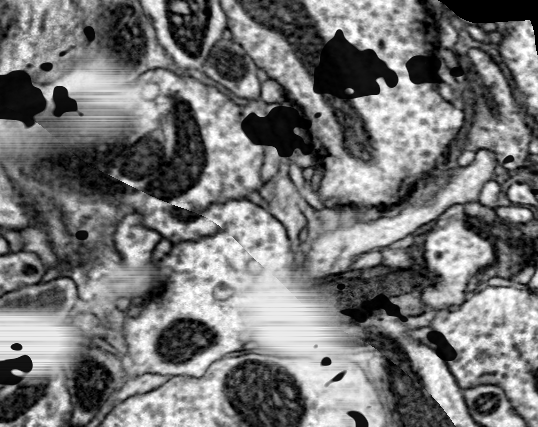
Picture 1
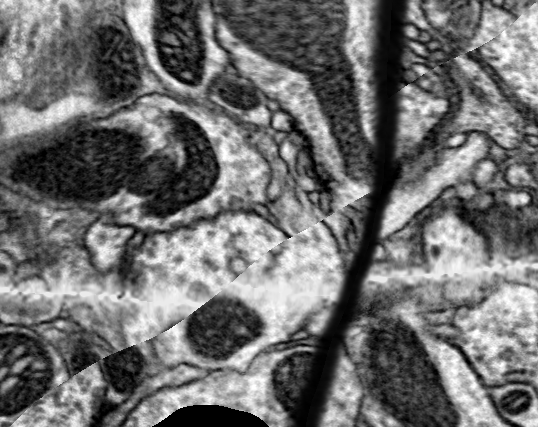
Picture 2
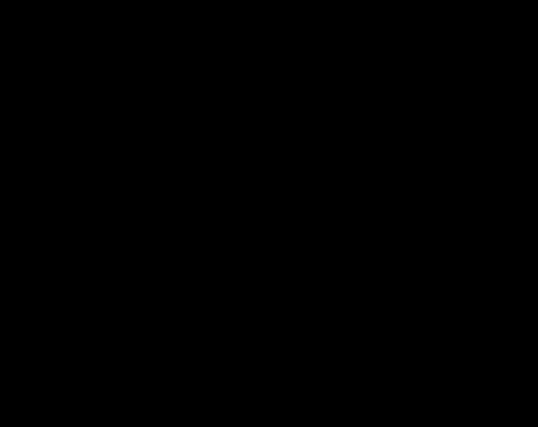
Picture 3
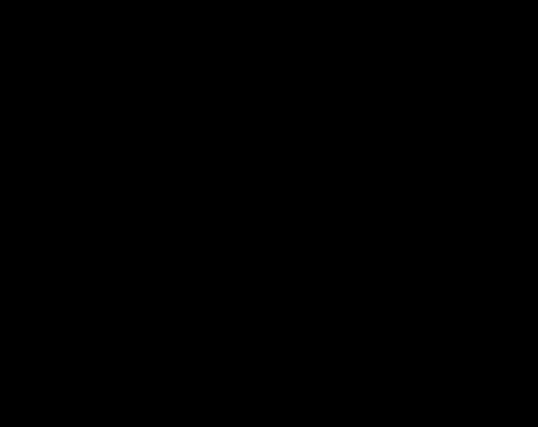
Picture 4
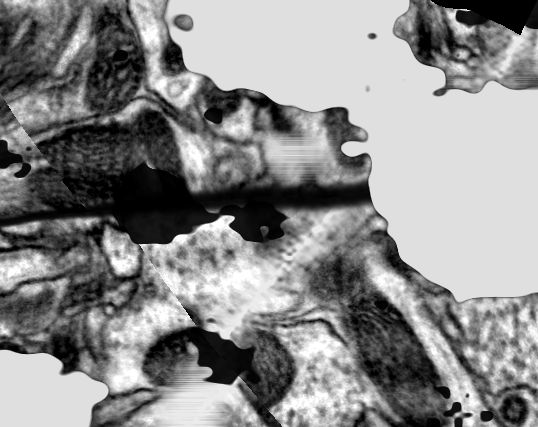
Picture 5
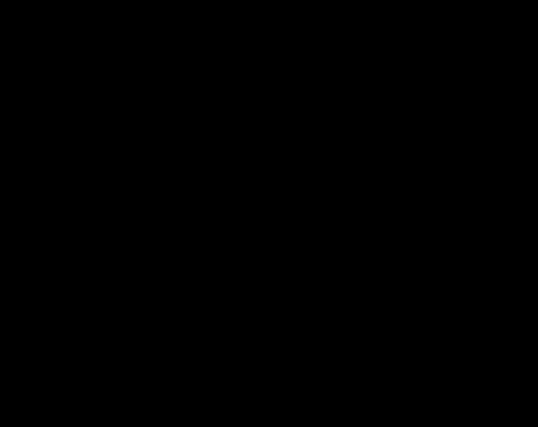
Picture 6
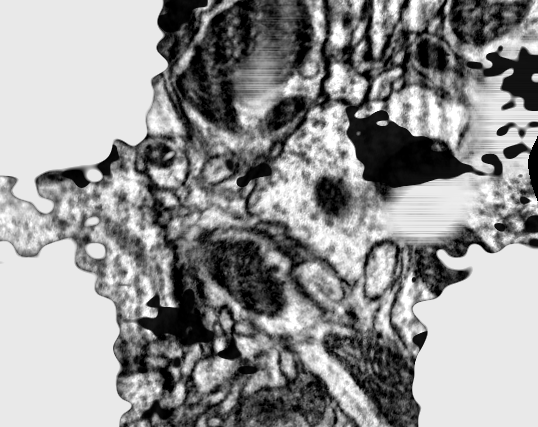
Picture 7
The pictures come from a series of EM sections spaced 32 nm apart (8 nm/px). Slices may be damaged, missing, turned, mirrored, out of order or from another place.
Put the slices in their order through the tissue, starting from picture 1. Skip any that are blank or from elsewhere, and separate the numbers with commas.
1, 2, 5, 7

